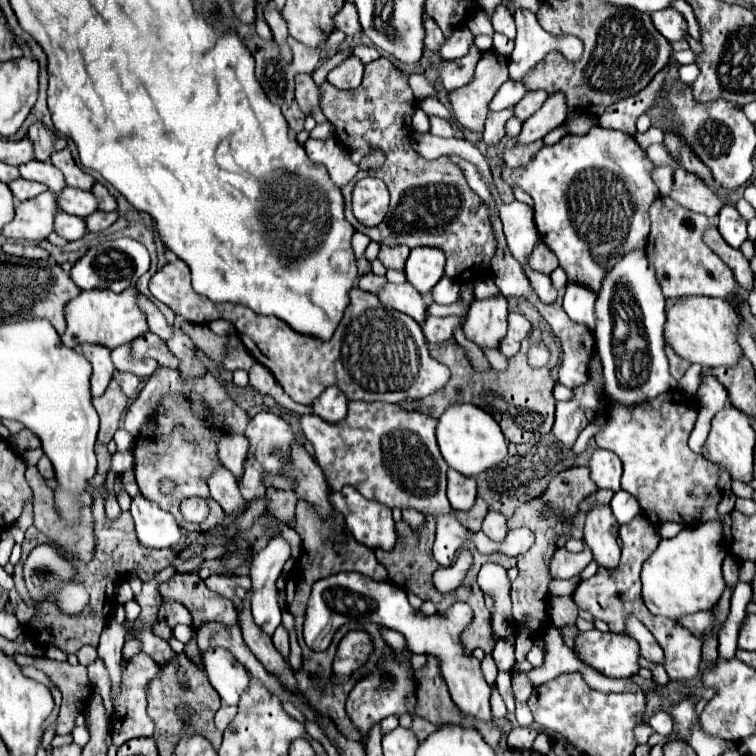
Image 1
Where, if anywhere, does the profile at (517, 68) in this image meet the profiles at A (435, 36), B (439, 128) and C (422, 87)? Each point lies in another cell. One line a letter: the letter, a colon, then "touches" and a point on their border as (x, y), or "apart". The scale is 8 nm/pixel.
A: apart
B: apart
C: apart

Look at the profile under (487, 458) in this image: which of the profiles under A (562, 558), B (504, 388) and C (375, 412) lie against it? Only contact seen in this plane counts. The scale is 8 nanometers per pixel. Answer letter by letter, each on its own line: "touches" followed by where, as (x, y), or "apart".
A: apart
B: touches (489, 414)
C: touches (438, 446)

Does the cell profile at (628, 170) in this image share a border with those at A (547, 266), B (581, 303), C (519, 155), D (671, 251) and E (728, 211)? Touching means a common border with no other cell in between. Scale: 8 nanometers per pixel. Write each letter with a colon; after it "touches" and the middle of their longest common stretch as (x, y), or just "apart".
A: touches (551, 250)
B: touches (583, 286)
C: touches (527, 163)
D: touches (649, 222)
E: apart

